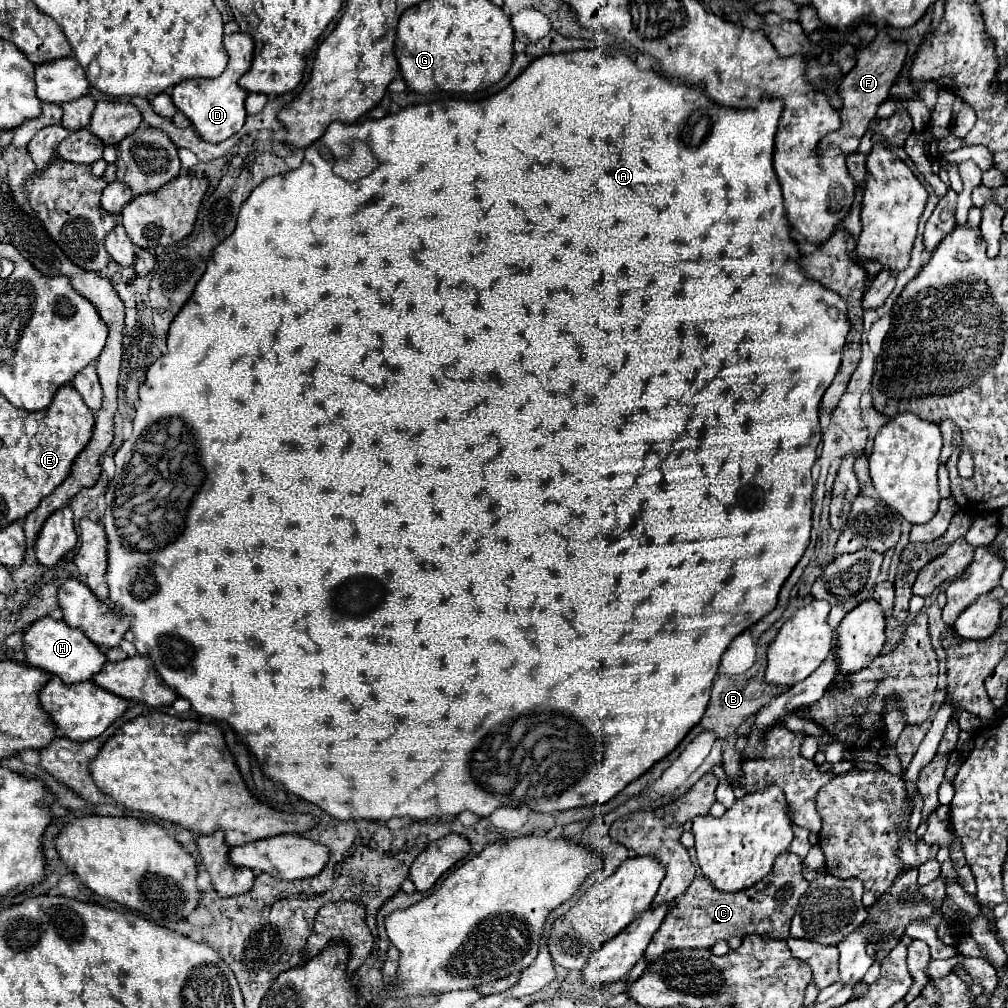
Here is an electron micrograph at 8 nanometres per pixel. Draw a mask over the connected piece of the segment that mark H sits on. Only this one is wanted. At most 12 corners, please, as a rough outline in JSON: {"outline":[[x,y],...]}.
{"outline":[[50,616],[22,636],[26,664],[66,684],[90,680],[106,656]]}

